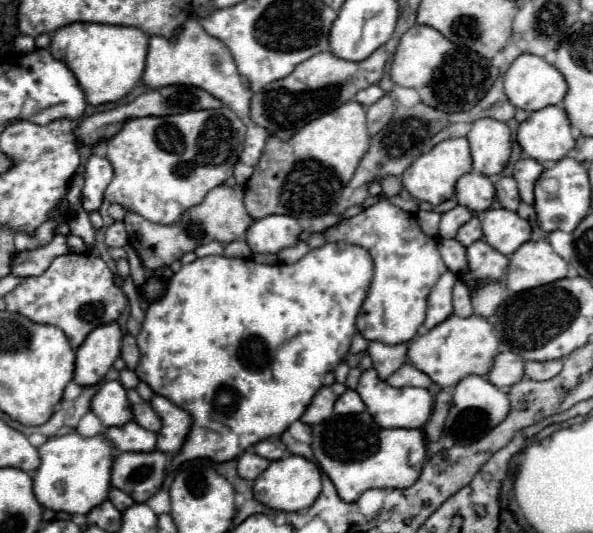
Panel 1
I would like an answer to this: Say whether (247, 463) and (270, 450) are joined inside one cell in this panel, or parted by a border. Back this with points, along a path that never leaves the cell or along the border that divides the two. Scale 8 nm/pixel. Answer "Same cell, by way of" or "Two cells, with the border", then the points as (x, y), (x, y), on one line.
Two cells, with the border (252, 450), (258, 456), (262, 456), (262, 458), (268, 459), (270, 461)

